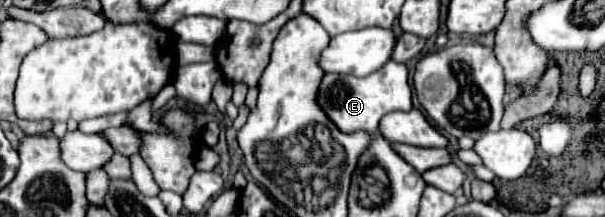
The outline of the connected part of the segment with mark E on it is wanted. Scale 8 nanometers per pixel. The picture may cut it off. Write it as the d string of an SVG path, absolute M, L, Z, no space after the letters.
M387 62L387 66L383 66L383 70L377 70L375 74L357 78L357 76L349 76L349 74L325 74L323 82L319 84L319 106L323 106L323 112L327 114L327 118L331 118L331 122L335 122L335 126L339 126L339 130L343 130L345 134L363 130L369 132L371 136L377 132L379 120L389 114L389 112L397 112L397 110L411 110L411 88L407 82L407 68L405 64L399 62Z

